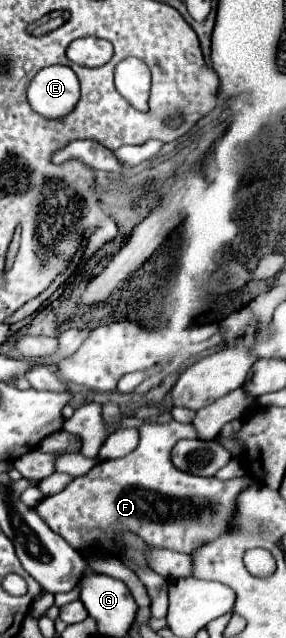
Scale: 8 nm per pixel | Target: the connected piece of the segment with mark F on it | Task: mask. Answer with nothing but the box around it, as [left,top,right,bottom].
[37,422,253,566]

